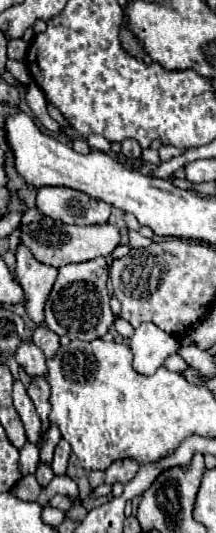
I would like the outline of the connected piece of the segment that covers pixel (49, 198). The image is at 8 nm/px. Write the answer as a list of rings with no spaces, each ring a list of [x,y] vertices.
[[[40,187],[36,205],[46,217],[74,225],[106,223],[110,217],[108,203],[70,187]]]

